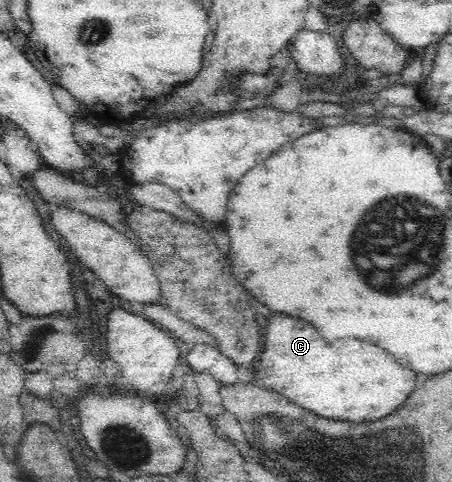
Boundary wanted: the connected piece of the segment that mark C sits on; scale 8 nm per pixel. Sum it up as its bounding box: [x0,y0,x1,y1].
[254,312,416,422]

